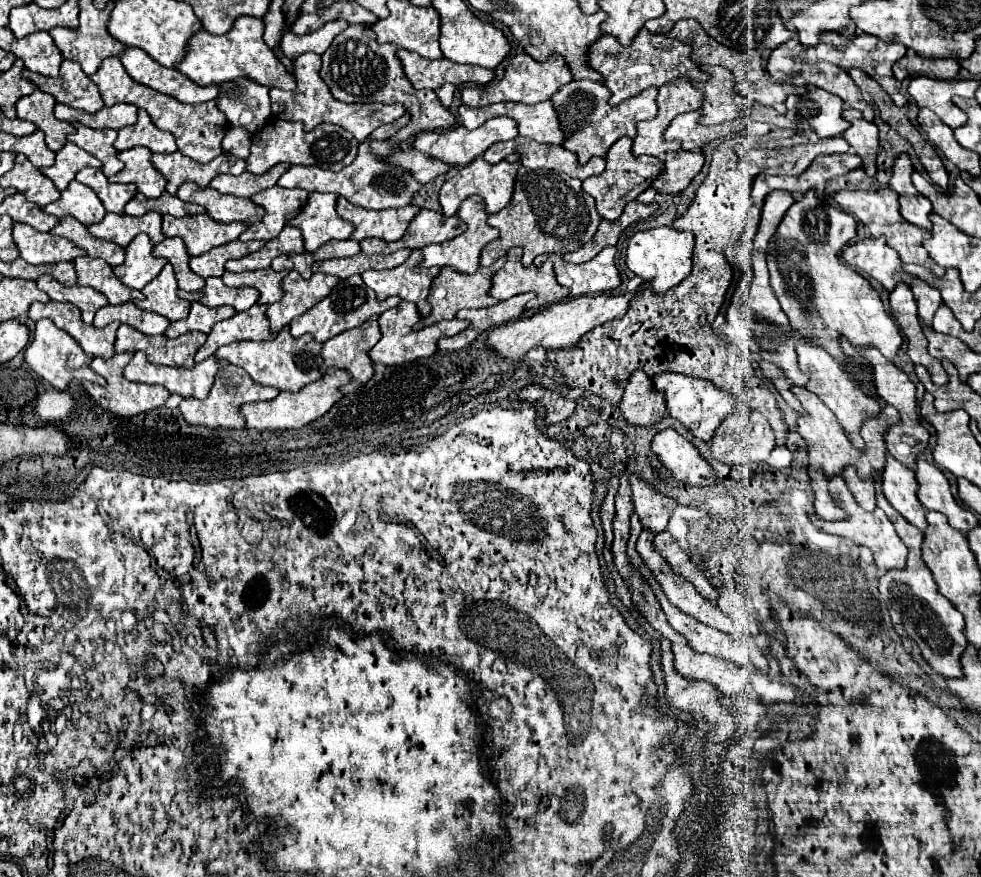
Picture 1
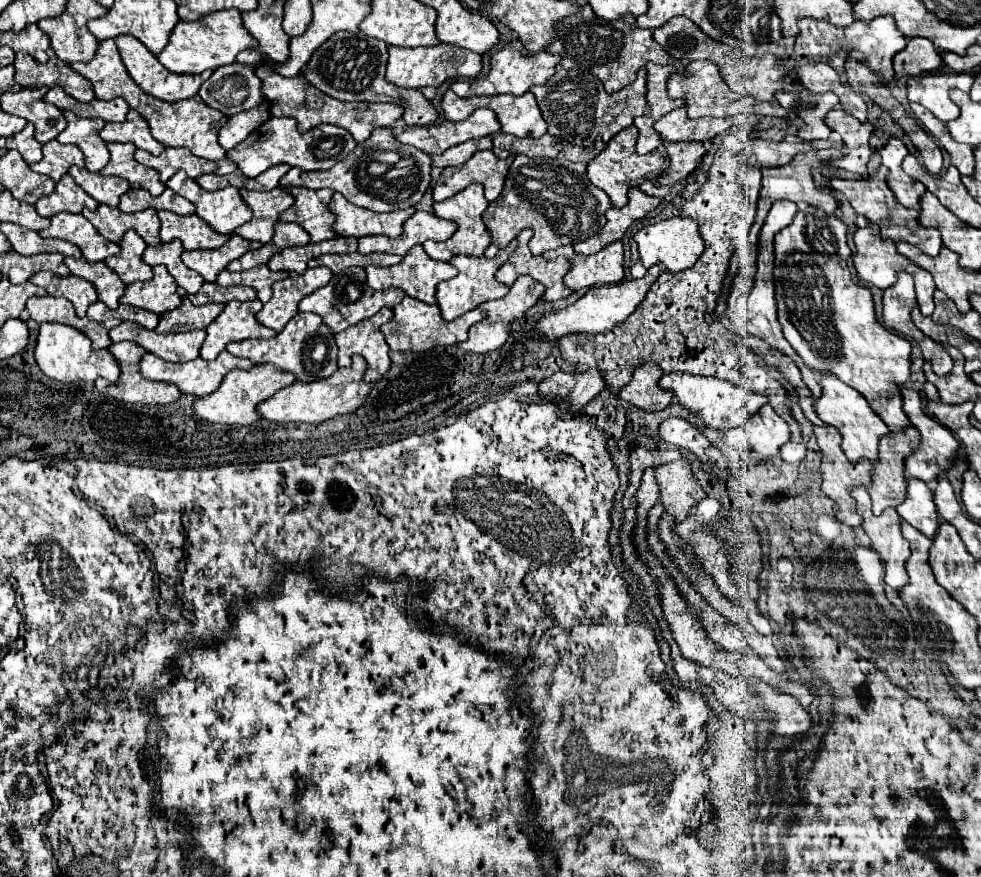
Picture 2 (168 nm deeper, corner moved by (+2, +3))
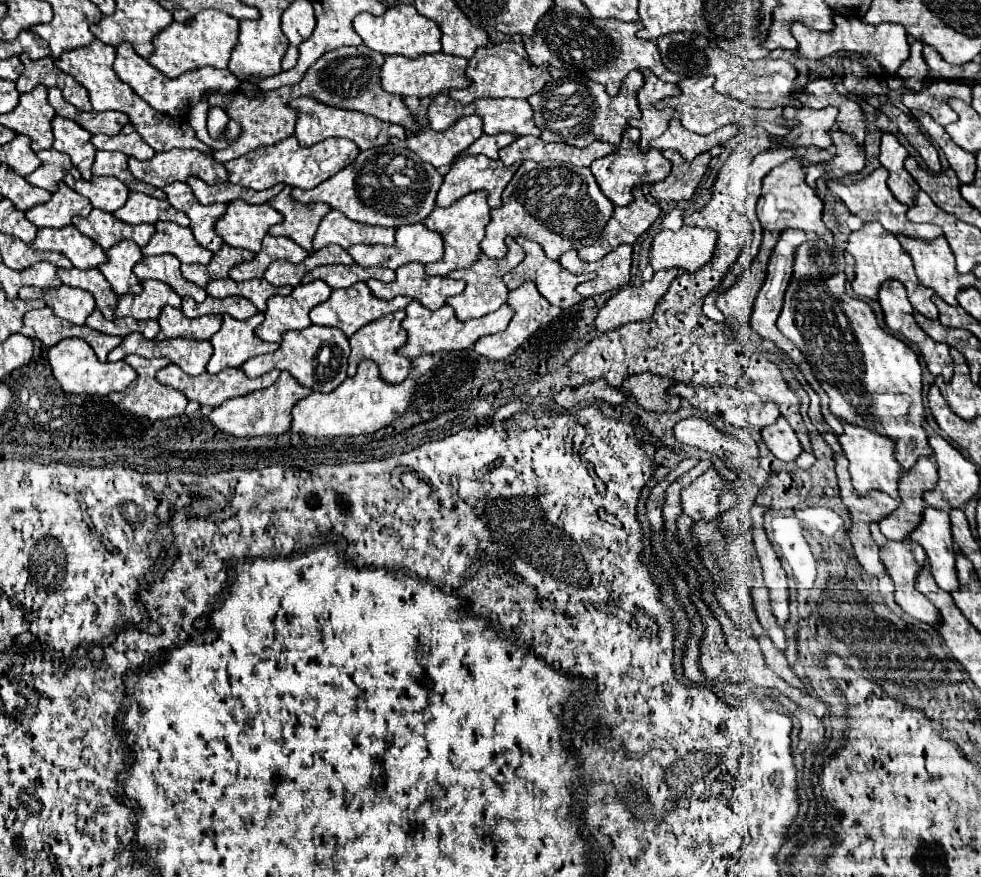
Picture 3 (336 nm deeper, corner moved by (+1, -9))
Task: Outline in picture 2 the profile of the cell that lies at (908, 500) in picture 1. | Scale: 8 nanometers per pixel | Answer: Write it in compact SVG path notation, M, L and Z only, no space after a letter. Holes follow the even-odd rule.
M906 478L906 498L896 508L902 520L912 524L924 536L934 538L938 530L936 506L932 502L932 488L926 482L918 482L916 478Z

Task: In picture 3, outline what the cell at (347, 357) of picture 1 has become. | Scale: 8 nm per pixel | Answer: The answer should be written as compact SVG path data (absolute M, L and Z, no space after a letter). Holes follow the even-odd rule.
M405 310L387 314L375 322L369 322L367 326L363 326L363 330L357 330L349 342L351 342L351 356L349 356L349 370L347 374L353 376L357 370L357 364L365 358L377 362L379 370L381 370L381 378L389 384L399 384L407 378L407 374L411 372L411 360L403 358L397 354L397 348L403 346L403 342L407 342L407 332L401 328L401 320L405 318Z

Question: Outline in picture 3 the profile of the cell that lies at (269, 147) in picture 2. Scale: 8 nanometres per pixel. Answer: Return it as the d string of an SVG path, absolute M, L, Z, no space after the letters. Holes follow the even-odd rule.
M291 136L275 146L257 148L245 156L229 160L225 164L225 168L229 172L229 182L241 184L251 190L267 190L279 182L307 190L307 188L319 186L323 180L331 178L333 174L337 174L339 170L349 166L357 158L357 154L359 154L357 144L347 138L327 138L315 146L303 148L303 146L299 146L297 138Z

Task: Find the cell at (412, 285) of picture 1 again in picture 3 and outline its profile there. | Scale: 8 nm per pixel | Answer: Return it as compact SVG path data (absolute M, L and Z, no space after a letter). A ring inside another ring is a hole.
M419 262L405 264L397 268L395 274L397 278L389 284L383 284L379 280L369 280L367 286L381 300L391 300L403 294L413 300L419 300L429 310L441 308L447 302L447 298L457 296L465 290L463 280L451 280L447 276L429 276L423 264Z

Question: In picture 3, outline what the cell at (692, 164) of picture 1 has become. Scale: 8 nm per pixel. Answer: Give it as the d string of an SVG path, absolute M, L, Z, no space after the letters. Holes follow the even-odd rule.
M665 150L663 156L667 156L673 162L673 170L665 180L655 182L651 186L651 196L655 200L663 200L663 198L675 200L675 202L689 200L707 172L711 154L709 152L699 154L693 162L685 162L675 150Z

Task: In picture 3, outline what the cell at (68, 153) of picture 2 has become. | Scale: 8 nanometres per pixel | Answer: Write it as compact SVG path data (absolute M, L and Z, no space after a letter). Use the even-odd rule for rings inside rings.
M49 148L49 150L37 152L37 158L41 160L41 166L35 172L27 174L27 178L25 178L33 186L39 186L39 188L45 188L49 192L55 192L57 182L63 180L65 174L71 174L73 178L81 178L79 170L71 164L67 154L63 154L63 152L57 152L53 148Z

